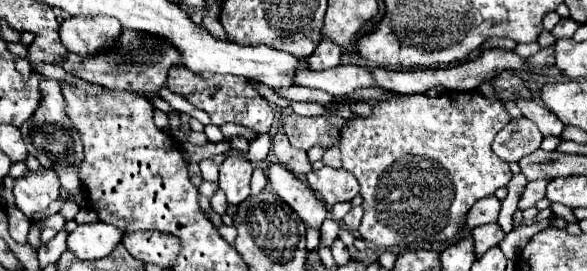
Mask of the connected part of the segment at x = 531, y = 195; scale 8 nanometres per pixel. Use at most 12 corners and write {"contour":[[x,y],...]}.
{"contour":[[548,179],[530,181],[518,201],[518,209],[534,207],[544,199]]}

